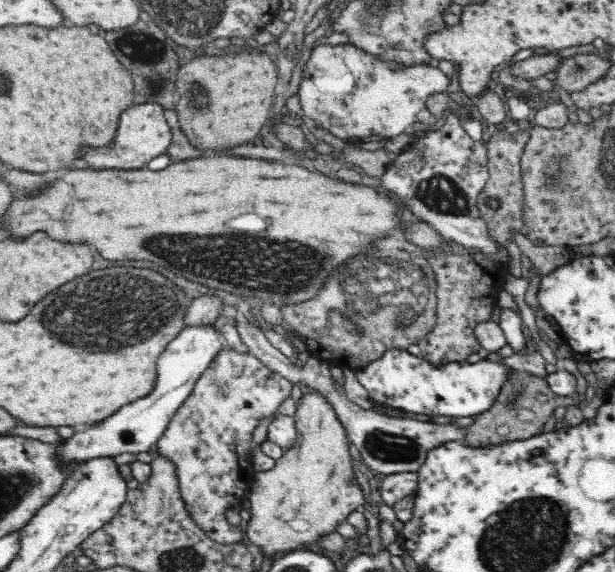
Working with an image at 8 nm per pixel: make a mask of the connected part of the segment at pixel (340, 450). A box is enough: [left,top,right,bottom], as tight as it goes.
[246,388,365,556]

